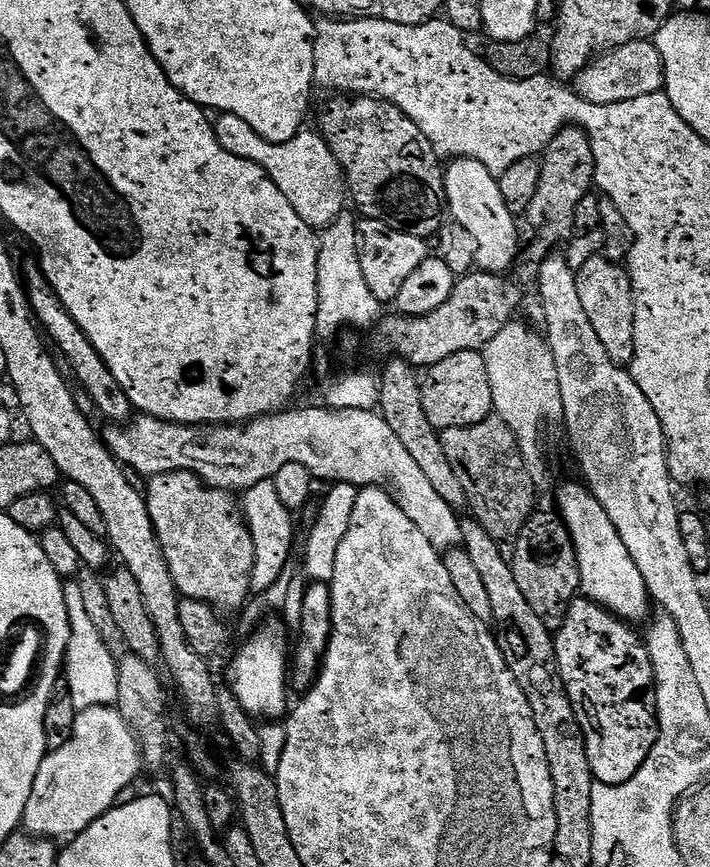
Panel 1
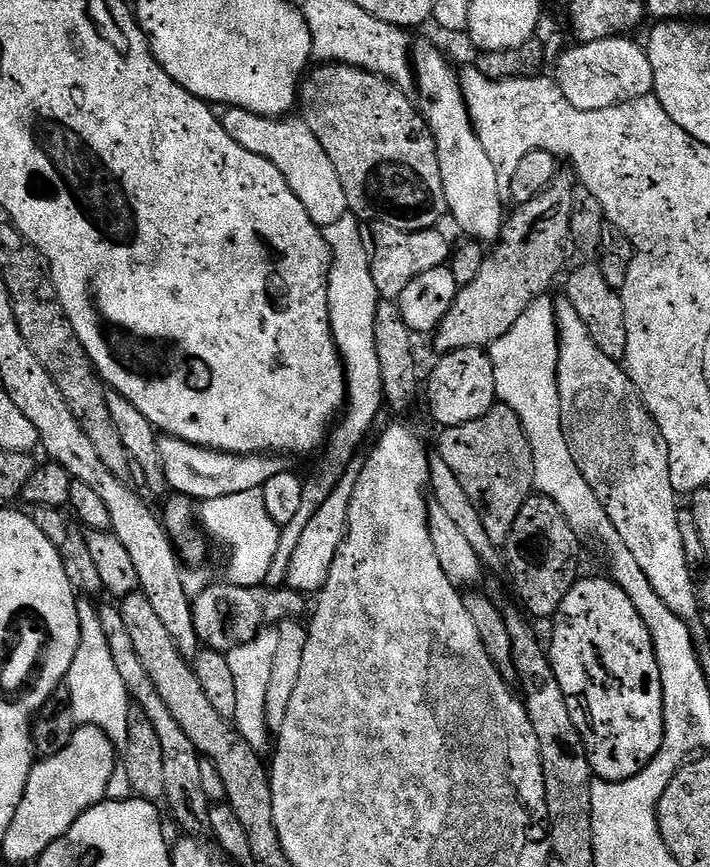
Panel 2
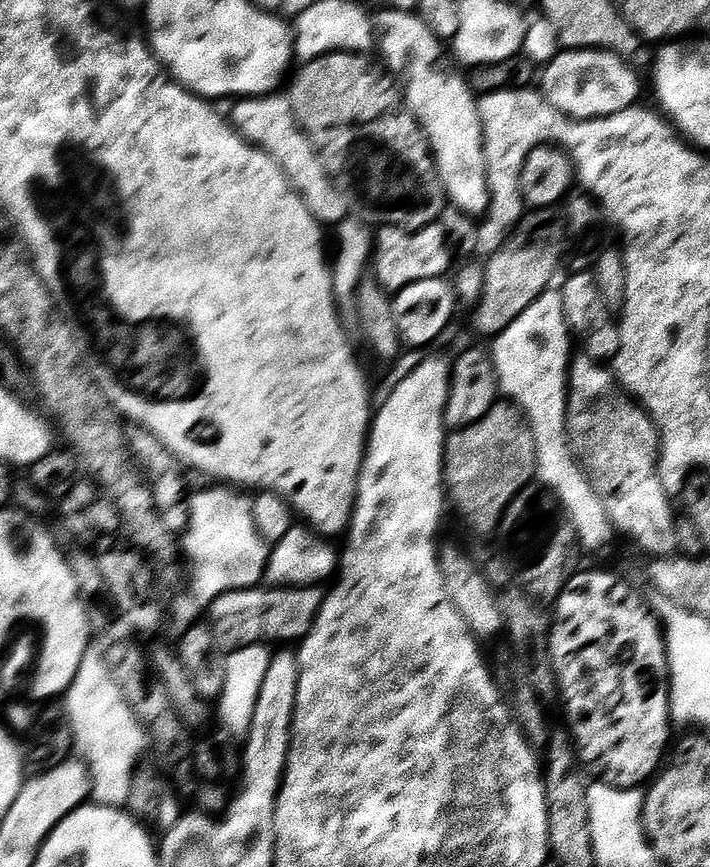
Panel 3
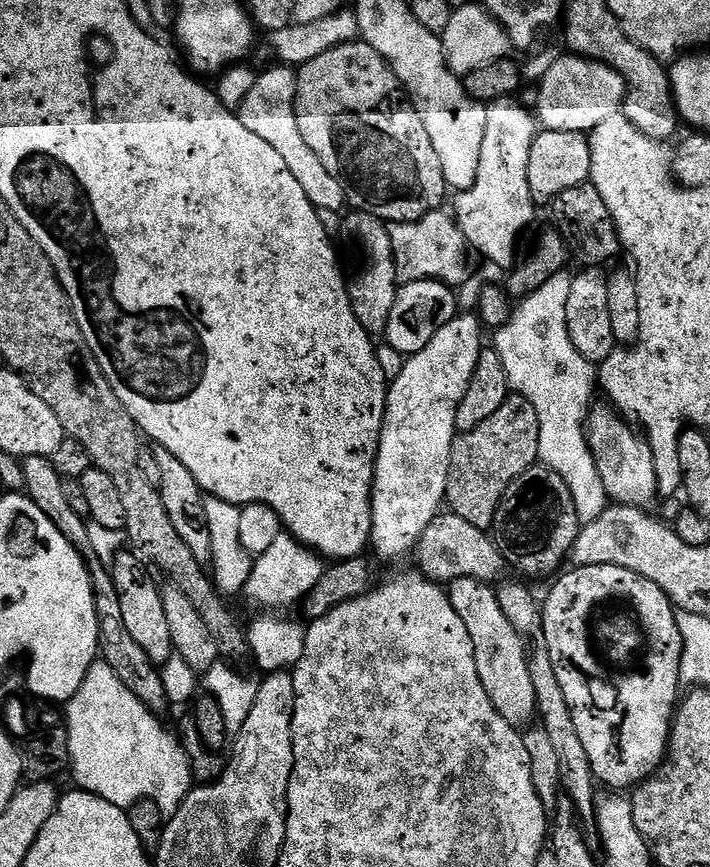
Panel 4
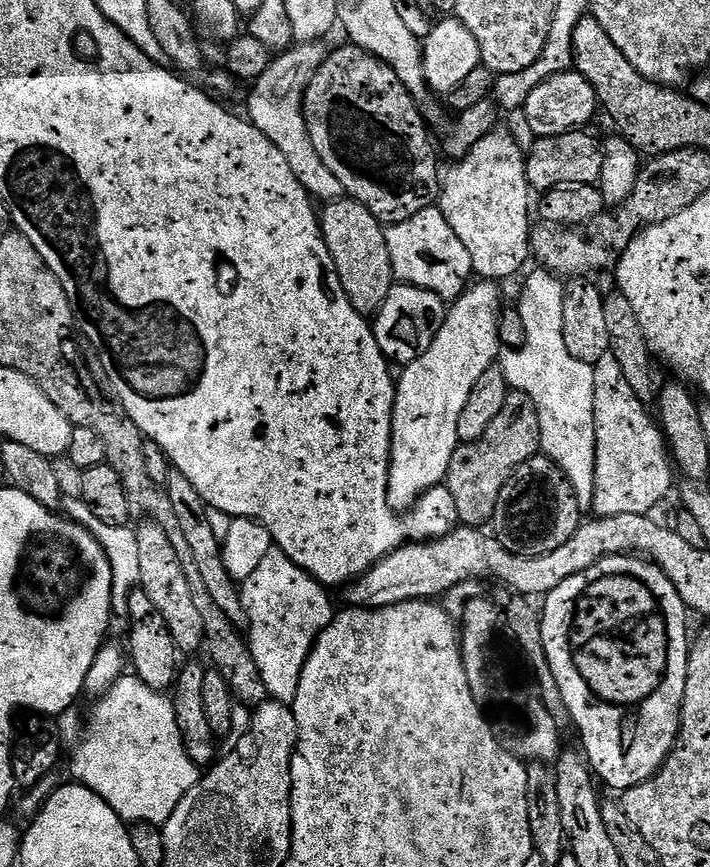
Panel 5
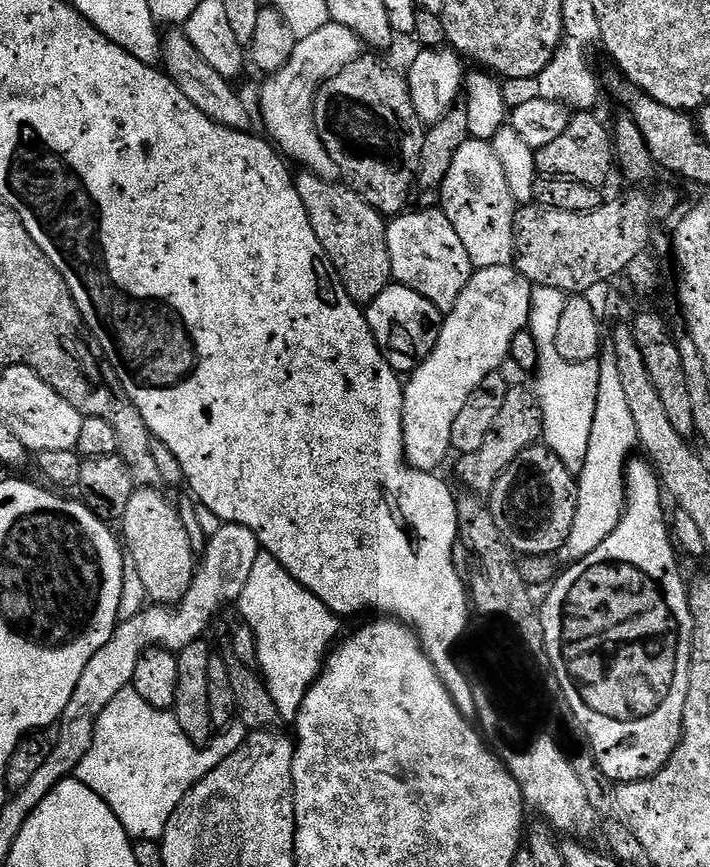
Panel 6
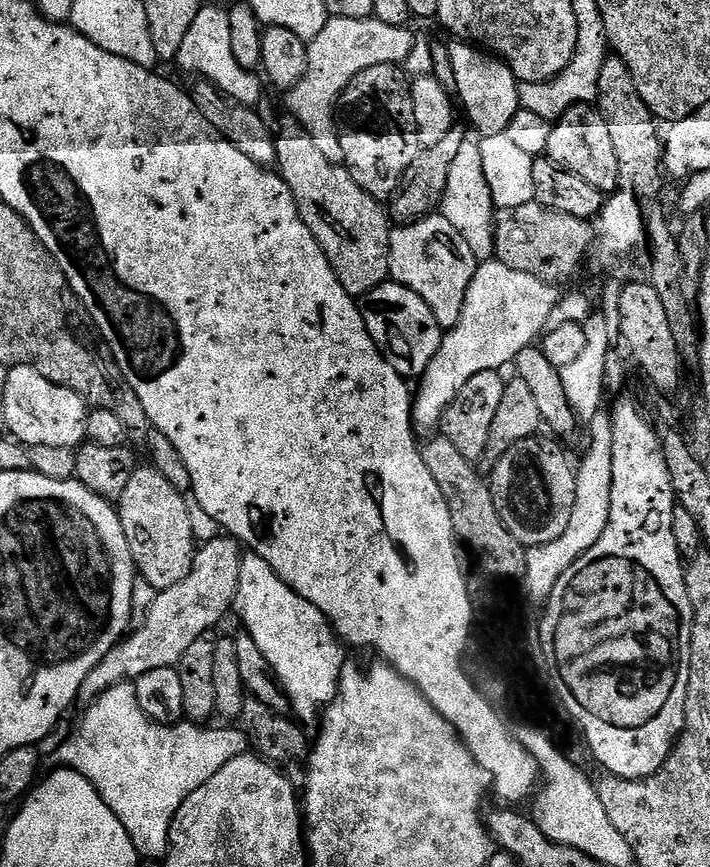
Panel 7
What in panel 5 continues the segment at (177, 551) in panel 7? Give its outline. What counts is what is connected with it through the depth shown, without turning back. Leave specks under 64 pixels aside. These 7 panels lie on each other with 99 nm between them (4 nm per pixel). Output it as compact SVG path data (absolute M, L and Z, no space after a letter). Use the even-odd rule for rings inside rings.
M144 522L135 529L139 549L139 569L141 578L139 587L146 590L146 598L154 606L154 610L166 622L170 630L170 638L174 638L177 649L181 653L201 651L204 648L204 627L202 617L194 606L194 598L190 595L190 582L186 582L186 570L182 570L182 562L178 562L178 554L166 538L166 530L151 522Z

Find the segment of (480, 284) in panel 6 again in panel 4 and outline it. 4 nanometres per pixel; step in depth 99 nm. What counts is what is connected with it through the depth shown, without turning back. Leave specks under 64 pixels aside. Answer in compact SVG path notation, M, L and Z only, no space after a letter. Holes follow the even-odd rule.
M456 315L453 320L446 322L446 326L442 326L442 330L438 330L438 334L434 334L434 338L428 345L403 361L404 369L396 377L394 375L391 377L388 386L388 401L384 407L384 425L380 431L380 445L376 451L376 477L372 479L372 535L370 537L371 547L373 549L376 547L377 554L385 556L388 560L394 559L395 556L404 556L407 552L409 555L416 545L420 543L422 534L436 520L436 517L441 515L442 509L445 507L448 495L448 471L450 470L448 459L452 456L452 443L456 441L458 435L456 430L456 411L466 394L470 378L474 374L474 366L478 366L478 358L482 351L480 332L482 333L482 325L479 315Z

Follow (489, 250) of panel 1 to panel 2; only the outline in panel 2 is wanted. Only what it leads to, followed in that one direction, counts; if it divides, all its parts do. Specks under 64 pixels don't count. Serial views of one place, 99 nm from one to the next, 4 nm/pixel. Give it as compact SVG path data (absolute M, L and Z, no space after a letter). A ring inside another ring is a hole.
M420 40L417 44L415 41L410 48L410 57L415 87L420 88L422 115L436 139L438 166L451 219L456 219L465 237L477 242L499 241L506 227L505 197L494 163L490 162L490 156L483 149L472 124L472 115L468 112L468 102L464 100L460 89L457 69L452 69L447 58L428 40Z

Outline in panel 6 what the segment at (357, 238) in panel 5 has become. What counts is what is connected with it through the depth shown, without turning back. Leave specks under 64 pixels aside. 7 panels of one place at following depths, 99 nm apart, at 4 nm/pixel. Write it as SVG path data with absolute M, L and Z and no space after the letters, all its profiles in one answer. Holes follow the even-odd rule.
M301 171L301 176L295 177L298 198L302 198L302 206L310 214L310 226L314 226L314 234L318 234L318 242L326 250L346 294L356 304L367 306L393 283L392 267L390 266L390 250L388 249L388 224L385 217L375 212L353 188L343 182L323 180L313 172Z

